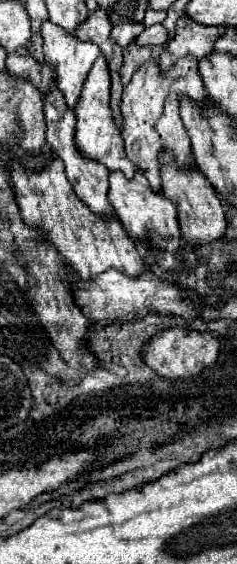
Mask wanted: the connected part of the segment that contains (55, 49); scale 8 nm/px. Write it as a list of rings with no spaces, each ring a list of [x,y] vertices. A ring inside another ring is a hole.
[[[50,20],[44,22],[44,26],[42,26],[42,38],[44,38],[44,60],[48,66],[54,68],[56,86],[64,94],[68,108],[74,108],[82,94],[82,86],[88,78],[88,72],[94,66],[96,58],[100,56],[100,48],[92,42],[80,42],[72,34],[64,34],[64,30],[60,26],[54,26]]]

